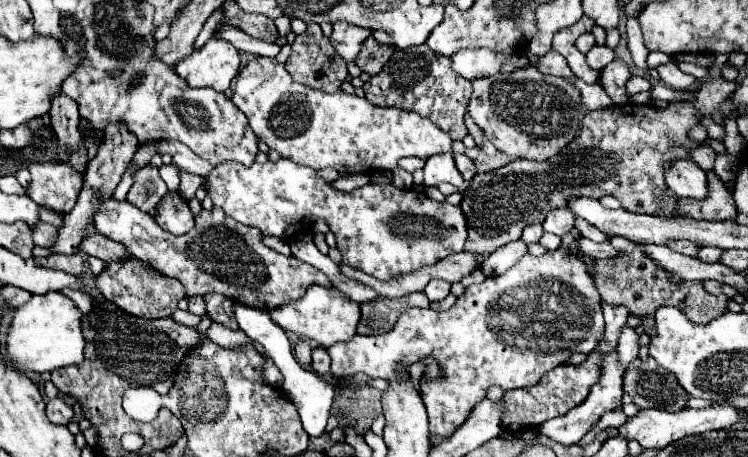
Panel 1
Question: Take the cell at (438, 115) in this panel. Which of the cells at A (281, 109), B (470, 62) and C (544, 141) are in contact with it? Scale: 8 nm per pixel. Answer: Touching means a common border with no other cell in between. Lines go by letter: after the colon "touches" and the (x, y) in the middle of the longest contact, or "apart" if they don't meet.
A: touches (413, 112)
B: touches (458, 72)
C: touches (469, 97)

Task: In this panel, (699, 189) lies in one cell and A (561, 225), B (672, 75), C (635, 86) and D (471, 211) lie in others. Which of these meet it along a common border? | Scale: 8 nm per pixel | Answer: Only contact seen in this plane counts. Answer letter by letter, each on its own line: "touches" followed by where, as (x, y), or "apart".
A: apart
B: apart
C: apart
D: touches (668, 166)

